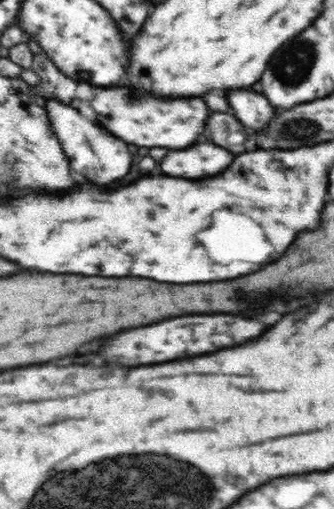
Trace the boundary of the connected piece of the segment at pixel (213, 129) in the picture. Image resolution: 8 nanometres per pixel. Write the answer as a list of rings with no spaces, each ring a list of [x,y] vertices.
[[[214,111],[210,112],[208,115],[208,119],[206,119],[206,133],[210,133],[210,137],[206,137],[206,139],[210,139],[212,143],[216,143],[216,145],[220,145],[220,147],[224,147],[224,149],[228,149],[228,151],[236,151],[236,153],[240,153],[240,151],[246,151],[246,141],[248,141],[248,137],[246,137],[246,127],[242,127],[240,125],[240,121],[236,119],[236,117],[232,117],[230,113],[222,113],[222,111]]]

